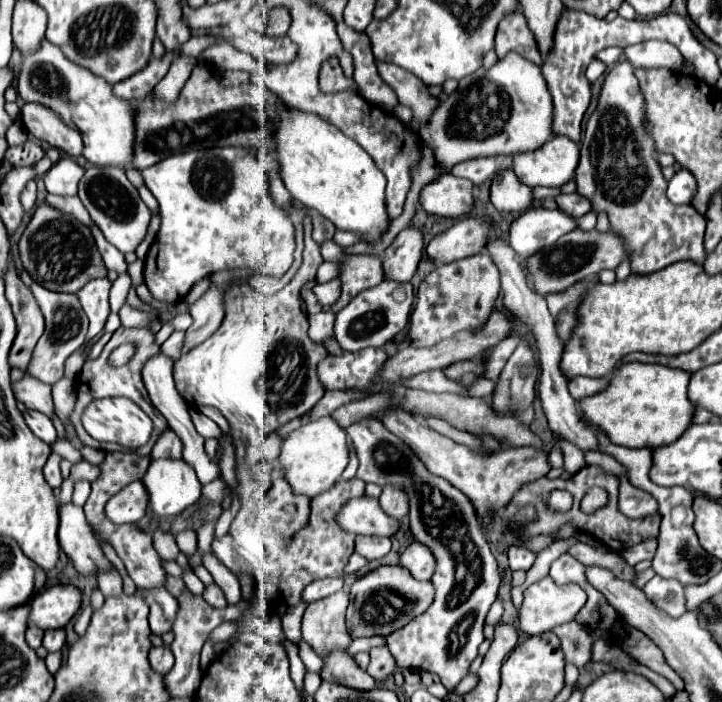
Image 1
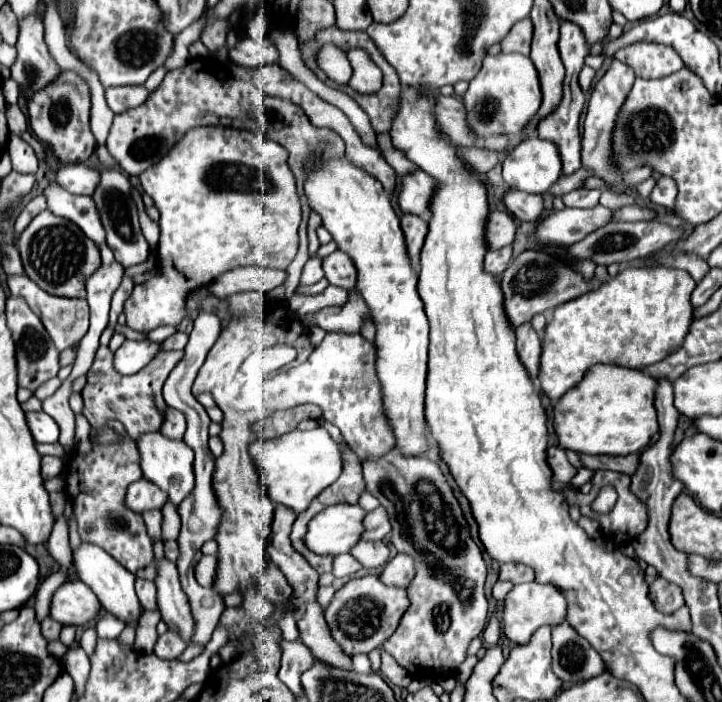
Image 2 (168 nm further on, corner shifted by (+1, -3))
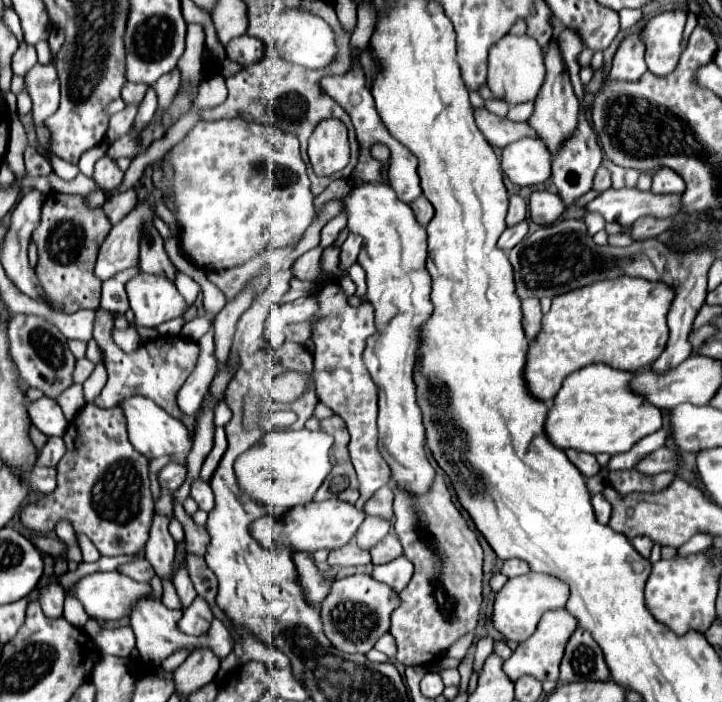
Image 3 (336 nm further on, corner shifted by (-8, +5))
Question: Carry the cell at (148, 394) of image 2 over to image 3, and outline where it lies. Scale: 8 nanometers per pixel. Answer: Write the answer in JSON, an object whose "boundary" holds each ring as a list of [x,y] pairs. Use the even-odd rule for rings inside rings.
{"boundary":[[[105,308],[95,310],[93,338],[105,352],[105,368],[107,368],[109,380],[107,380],[105,388],[101,390],[101,394],[95,398],[93,404],[97,404],[99,408],[113,408],[123,398],[141,394],[141,396],[151,398],[163,410],[167,410],[173,418],[181,420],[183,412],[179,412],[179,408],[177,408],[175,392],[179,392],[179,388],[183,386],[183,382],[187,380],[187,376],[195,368],[195,362],[197,362],[197,356],[199,356],[197,342],[187,340],[183,336],[157,336],[157,338],[147,340],[145,344],[141,344],[139,350],[135,350],[135,352],[123,352],[113,342],[111,330],[113,330],[111,312],[105,310]]]}

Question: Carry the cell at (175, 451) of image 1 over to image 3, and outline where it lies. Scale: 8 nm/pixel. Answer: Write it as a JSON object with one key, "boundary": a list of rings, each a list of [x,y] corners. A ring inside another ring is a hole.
{"boundary":[[[209,330],[197,344],[199,344],[197,366],[177,394],[179,408],[183,410],[185,416],[197,412],[197,408],[201,406],[201,400],[207,394],[207,390],[209,390],[209,386],[217,374],[217,368],[219,368],[219,360],[215,358],[215,352],[213,352],[215,350],[213,330]]]}

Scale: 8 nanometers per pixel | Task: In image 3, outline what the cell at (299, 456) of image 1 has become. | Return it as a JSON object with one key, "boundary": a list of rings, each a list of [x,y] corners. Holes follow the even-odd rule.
{"boundary":[[[307,428],[295,430],[271,430],[253,448],[243,452],[235,460],[237,484],[245,496],[255,502],[263,502],[273,514],[283,514],[293,506],[313,500],[317,488],[331,472],[331,446],[333,438],[325,432],[311,432]]]}

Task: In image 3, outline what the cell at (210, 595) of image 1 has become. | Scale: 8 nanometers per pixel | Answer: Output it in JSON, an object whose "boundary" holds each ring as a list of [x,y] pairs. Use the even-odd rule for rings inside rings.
{"boundary":[[[175,502],[175,504],[173,504],[173,516],[175,516],[175,518],[181,522],[181,526],[183,526],[187,550],[191,550],[193,554],[203,556],[205,550],[207,550],[207,544],[209,544],[209,534],[207,534],[207,530],[205,530],[205,526],[197,526],[197,524],[193,522],[193,518],[183,510],[183,504],[181,504],[181,502]]]}

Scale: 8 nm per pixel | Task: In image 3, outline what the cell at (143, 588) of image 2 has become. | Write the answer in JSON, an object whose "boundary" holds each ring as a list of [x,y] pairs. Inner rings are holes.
{"boundary":[[[133,560],[131,564],[123,564],[117,568],[121,574],[131,576],[137,582],[149,582],[155,576],[155,570],[147,560]]]}

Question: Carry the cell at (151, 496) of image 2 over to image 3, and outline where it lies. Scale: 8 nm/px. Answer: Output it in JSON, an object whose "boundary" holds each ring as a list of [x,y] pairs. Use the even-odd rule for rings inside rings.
{"boundary":[[[167,464],[161,472],[159,472],[159,484],[163,488],[169,488],[169,490],[177,490],[183,480],[185,480],[185,474],[187,474],[187,468],[183,468],[183,464]]]}

